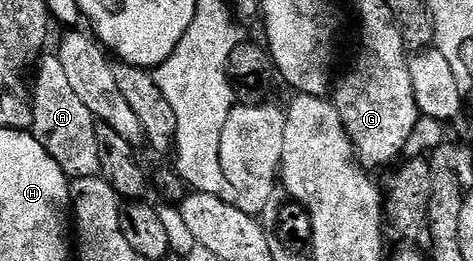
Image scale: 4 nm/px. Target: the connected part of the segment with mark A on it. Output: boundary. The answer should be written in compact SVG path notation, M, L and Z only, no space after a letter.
M44 53L38 59L39 71L33 78L31 95L31 128L30 133L61 164L68 179L97 178L99 173L99 157L97 156L97 140L95 139L95 119L88 114L84 102L73 92L69 79L65 77L65 68L61 68L61 60L54 53Z

